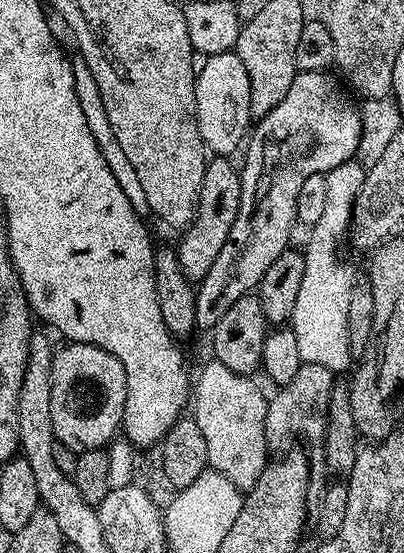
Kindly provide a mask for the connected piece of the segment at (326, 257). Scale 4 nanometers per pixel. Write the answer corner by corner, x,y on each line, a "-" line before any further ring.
358,157
339,162
330,169
330,189
326,193
326,205
321,218
311,224
312,236
308,248
303,248
304,276
298,289
298,301
290,320
298,341
301,363
323,363
334,373
351,368
354,358
347,341
347,318
351,289
354,284
352,271
336,256
336,242
345,242
350,224
358,218
358,206
363,202
364,190
368,187
370,167

